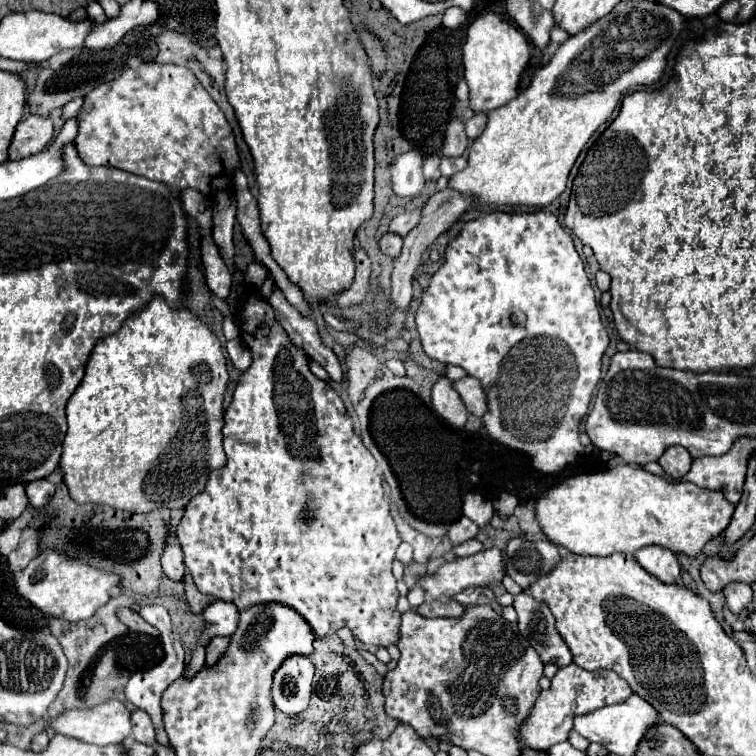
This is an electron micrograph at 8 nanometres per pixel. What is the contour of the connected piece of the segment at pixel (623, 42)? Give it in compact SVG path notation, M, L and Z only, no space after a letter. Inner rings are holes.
M620 2L598 24L576 34L576 38L562 42L550 62L532 76L530 86L522 90L518 98L498 106L492 110L492 114L488 114L486 130L472 142L468 150L468 166L450 176L448 186L462 194L472 194L474 206L546 206L556 200L564 192L568 172L584 144L598 130L598 126L610 118L620 102L620 96L628 94L636 86L654 86L660 82L668 54L684 28L686 16L660 2Z

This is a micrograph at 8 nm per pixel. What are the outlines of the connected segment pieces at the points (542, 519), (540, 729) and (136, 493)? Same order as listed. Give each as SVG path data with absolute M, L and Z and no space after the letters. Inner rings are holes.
M630 464L614 466L596 474L578 474L562 484L550 488L536 502L538 522L550 542L562 546L580 556L610 556L614 552L634 554L644 546L662 546L674 554L684 554L696 558L708 540L718 538L730 518L734 506L724 498L724 494L708 488L700 488L688 480L670 480L666 476L656 476L644 468Z
M576 664L564 666L552 678L550 690L544 690L538 696L536 706L532 708L532 714L528 716L528 722L524 722L524 726L520 726L520 740L524 742L524 746L536 748L536 750L548 750L550 746L568 740L568 734L572 732L572 724L574 724L576 716L594 712L594 710L610 706L610 704L620 704L632 694L634 692L628 686L628 682L624 682L612 670L588 672Z
M156 296L144 310L134 314L122 324L122 330L116 334L100 340L86 364L86 374L76 388L76 392L70 396L66 404L66 416L68 416L68 434L62 442L62 458L58 468L62 470L62 480L68 488L68 494L74 502L86 504L106 504L116 510L128 510L128 512L152 512L156 508L184 508L192 496L200 494L208 482L208 476L212 470L226 466L226 454L222 448L222 426L224 426L224 392L228 384L228 372L226 372L226 358L222 354L218 338L208 330L208 326L194 316L188 308L170 310L164 298Z

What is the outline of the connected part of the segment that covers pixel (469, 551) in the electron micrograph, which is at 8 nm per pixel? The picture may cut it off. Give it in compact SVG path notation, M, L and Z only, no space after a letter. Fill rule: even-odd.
M468 540L468 542L460 544L460 546L456 546L456 548L454 548L454 552L456 552L458 556L472 556L472 554L480 552L482 548L484 548L484 546L482 546L482 542L478 542L478 540Z

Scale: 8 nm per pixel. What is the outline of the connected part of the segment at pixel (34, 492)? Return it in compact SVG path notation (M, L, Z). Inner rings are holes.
M34 480L34 482L28 482L26 484L26 494L28 494L28 500L30 500L30 506L34 508L40 508L40 506L46 506L52 496L54 496L54 490L56 490L56 484L52 484L50 480Z

